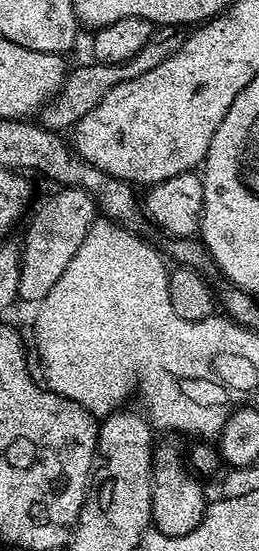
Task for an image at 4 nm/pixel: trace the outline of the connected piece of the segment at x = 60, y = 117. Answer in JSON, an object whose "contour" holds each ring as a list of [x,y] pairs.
{"contour":[[[159,26],[152,33],[152,37],[148,37],[148,45],[144,45],[144,49],[140,49],[140,53],[136,53],[136,57],[128,57],[126,63],[90,61],[87,67],[78,67],[75,71],[73,68],[67,74],[65,82],[62,83],[62,90],[42,108],[40,112],[42,126],[49,131],[59,133],[65,132],[65,127],[66,130],[73,128],[74,124],[80,121],[80,117],[84,117],[84,113],[96,109],[96,105],[100,105],[100,101],[104,101],[104,97],[108,97],[108,93],[112,93],[112,89],[116,89],[116,85],[140,77],[140,73],[148,73],[148,69],[156,69],[156,65],[160,65],[160,61],[168,61],[168,57],[172,57],[172,53],[176,53],[180,49],[180,45],[184,45],[187,34],[185,26]]]}

